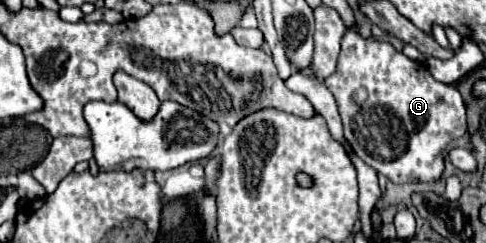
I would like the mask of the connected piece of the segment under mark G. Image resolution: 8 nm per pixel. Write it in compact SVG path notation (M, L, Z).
M357 32L345 34L341 42L337 72L325 80L325 86L329 86L331 94L337 100L345 138L351 144L353 152L395 184L437 180L443 174L441 154L447 152L455 138L461 138L467 132L465 104L459 90L451 84L435 80L423 62L409 60L389 42L379 42L373 38L365 40Z

